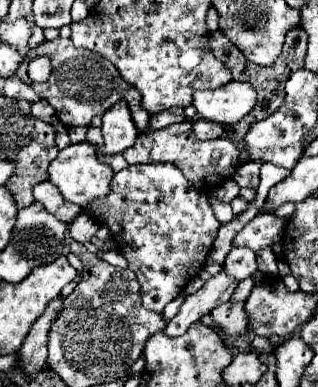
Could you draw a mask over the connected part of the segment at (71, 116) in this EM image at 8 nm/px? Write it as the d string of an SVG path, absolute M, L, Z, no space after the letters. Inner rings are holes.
M55 38L51 42L43 42L39 48L27 52L27 56L23 58L23 62L17 68L17 78L19 80L29 82L27 80L28 64L29 60L35 58L35 56L49 56L51 60L55 60L55 72L49 76L49 80L43 82L43 84L31 84L31 86L35 88L35 92L43 100L47 100L55 108L57 118L65 126L69 126L69 128L89 126L95 116L103 116L113 104L117 104L119 100L125 100L129 104L129 110L131 110L131 116L133 116L135 126L141 132L147 128L149 114L145 114L145 110L141 110L141 94L137 90L133 90L133 86L129 86L119 76L117 68L109 60L101 58L99 54L95 54L91 50L75 48L71 40ZM101 106L103 106L103 110L101 110Z

